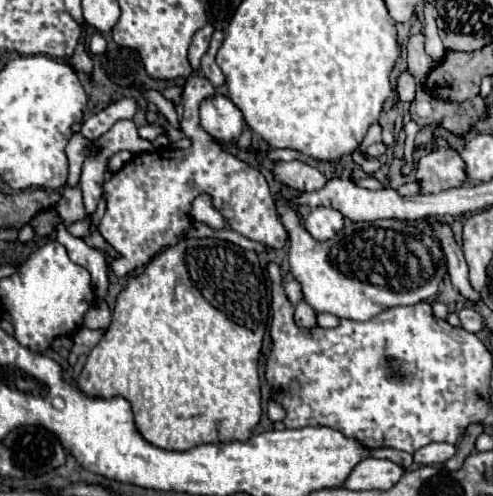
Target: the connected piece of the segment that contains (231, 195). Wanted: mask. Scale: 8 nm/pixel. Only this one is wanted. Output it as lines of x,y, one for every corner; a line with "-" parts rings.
206,25
202,27
192,43
190,43
190,49
188,49
188,61
192,65
192,75
190,79
186,81
184,85
184,115
182,115
182,121
180,121
180,127
182,131
190,131
190,147
184,149
184,151
174,151
174,149
168,149
168,151
152,151
152,153
140,153
140,155
134,155
132,161
128,161
120,171
116,171
110,181
104,183
104,195
106,195
106,213
98,225
98,231
102,233
102,237
122,255
120,261
114,261
110,267
112,271
122,277
122,275
128,275
132,269
140,267
140,265
146,265
158,251
170,247
170,245
176,245
182,235
188,231
190,227
190,203
194,201
194,197
198,193
208,193
212,197
212,203
214,207
222,213
222,217
228,221
228,225
244,235
246,239
250,241
256,241
256,243
264,243
264,245
270,245
274,249
282,249
288,241
288,231
286,227
282,225
280,217
278,217
278,211
274,207
274,197
268,189
268,183
264,179
264,175
250,167
248,163
236,159
234,155
230,155
228,151
224,151
202,127
200,127
200,117
198,117
198,107
200,103
206,99
206,97
212,97
216,93
216,87
206,79
202,77
198,71
200,71
200,59
202,55
208,51
208,43
210,43
210,37
214,33
214,27
212,25

